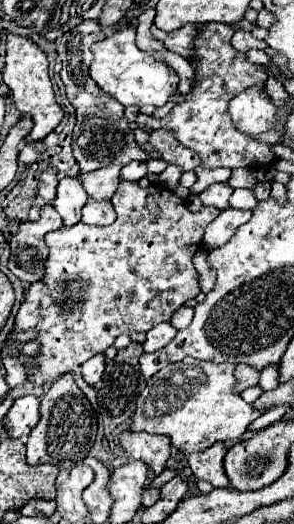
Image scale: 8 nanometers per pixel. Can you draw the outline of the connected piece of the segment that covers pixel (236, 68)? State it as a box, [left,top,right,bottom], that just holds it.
[137,24,275,170]

